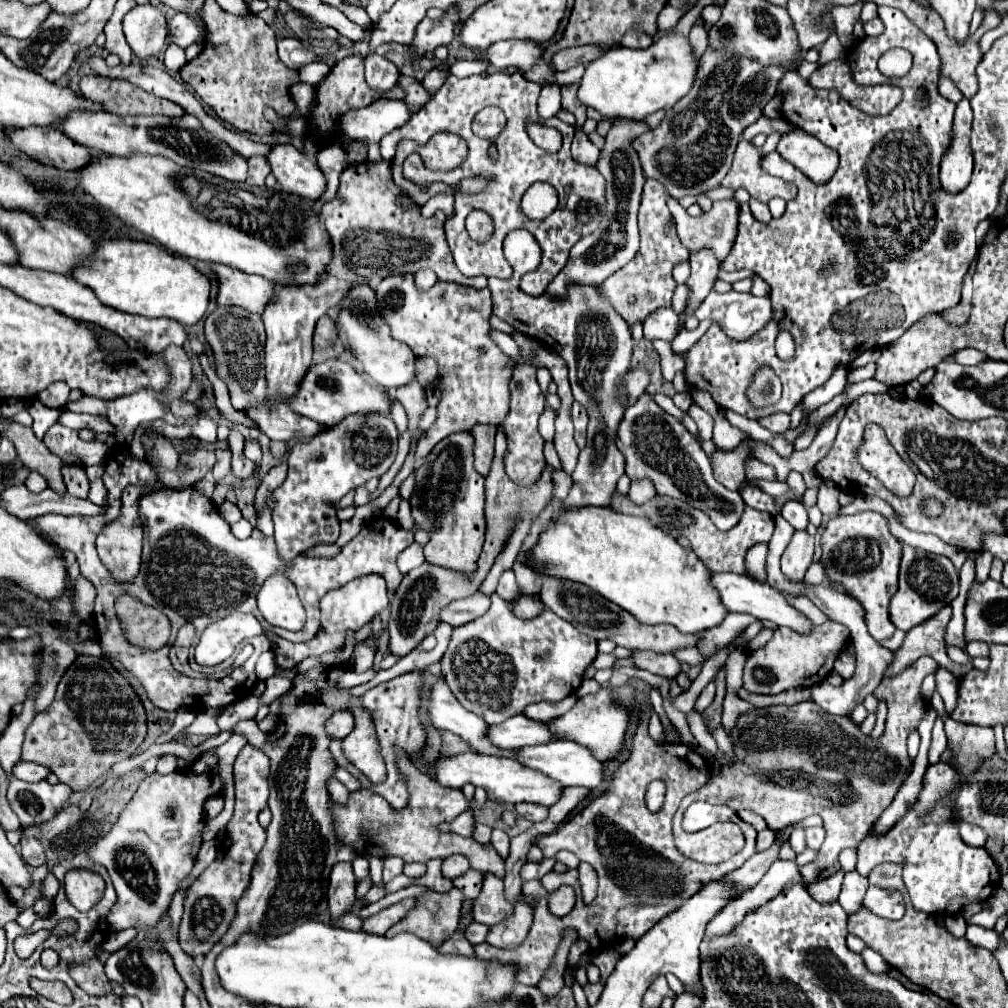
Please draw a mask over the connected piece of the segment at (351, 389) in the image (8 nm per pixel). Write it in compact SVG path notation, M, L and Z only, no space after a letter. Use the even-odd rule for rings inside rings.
M330 358L322 364L316 364L308 370L304 376L298 394L292 398L292 402L286 402L294 412L308 416L316 422L322 422L324 426L332 428L338 426L346 416L352 414L384 414L390 416L390 396L386 390L380 390L372 386L368 380L362 378L362 374L350 366L344 360Z

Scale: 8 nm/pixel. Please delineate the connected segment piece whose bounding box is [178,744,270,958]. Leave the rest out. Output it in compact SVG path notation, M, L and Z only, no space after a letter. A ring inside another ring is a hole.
M246 744L234 764L234 784L236 784L236 804L234 816L230 818L224 838L218 846L218 856L202 876L186 890L184 896L184 914L178 928L178 940L182 950L196 958L204 956L228 930L236 902L242 896L244 888L250 884L250 872L258 852L266 842L266 830L258 824L258 812L268 804L268 774L270 774L270 760L262 750Z

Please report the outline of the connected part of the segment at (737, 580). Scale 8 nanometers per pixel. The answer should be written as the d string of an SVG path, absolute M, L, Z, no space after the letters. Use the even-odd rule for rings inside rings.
M714 574L712 576L712 584L718 588L722 604L726 606L728 612L748 612L758 620L770 620L776 626L786 626L798 634L808 634L812 630L812 622L800 614L796 608L792 608L788 604L788 600L784 598L784 594L776 592L774 588L770 588L764 582L756 582L750 576L740 576L740 574Z

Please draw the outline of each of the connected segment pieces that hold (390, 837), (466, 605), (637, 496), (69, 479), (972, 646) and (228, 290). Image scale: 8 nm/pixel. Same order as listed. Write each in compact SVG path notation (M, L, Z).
M404 754L398 760L398 768L406 778L410 804L404 810L394 810L382 796L374 794L372 790L352 792L346 806L338 806L332 802L332 816L338 838L358 848L358 852L364 856L378 856L378 858L400 856L404 862L428 862L432 858L448 858L452 854L464 854L470 860L472 868L494 874L500 880L504 880L504 862L496 854L492 844L478 844L476 840L468 840L458 834L442 834L436 830L438 824L450 822L468 810L468 802L462 790L448 790L438 782L430 780Z
M476 592L472 598L462 598L456 602L450 602L442 612L440 612L440 622L446 622L450 626L462 626L472 622L474 618L486 614L490 608L490 596Z
M636 480L636 482L632 482L630 492L628 492L628 498L634 504L644 504L644 502L652 500L654 496L656 496L656 490L654 490L650 480Z
M62 464L62 476L64 476L66 490L72 496L78 496L78 498L86 498L88 496L88 484L90 482L88 482L88 476L86 476L84 468Z
M970 642L970 644L968 644L968 650L966 650L966 654L968 654L970 658L988 656L988 654L990 654L990 648L988 648L988 644L982 644L982 642Z
M214 264L214 272L220 278L218 306L240 306L248 312L256 312L262 316L274 294L272 282L222 264Z

